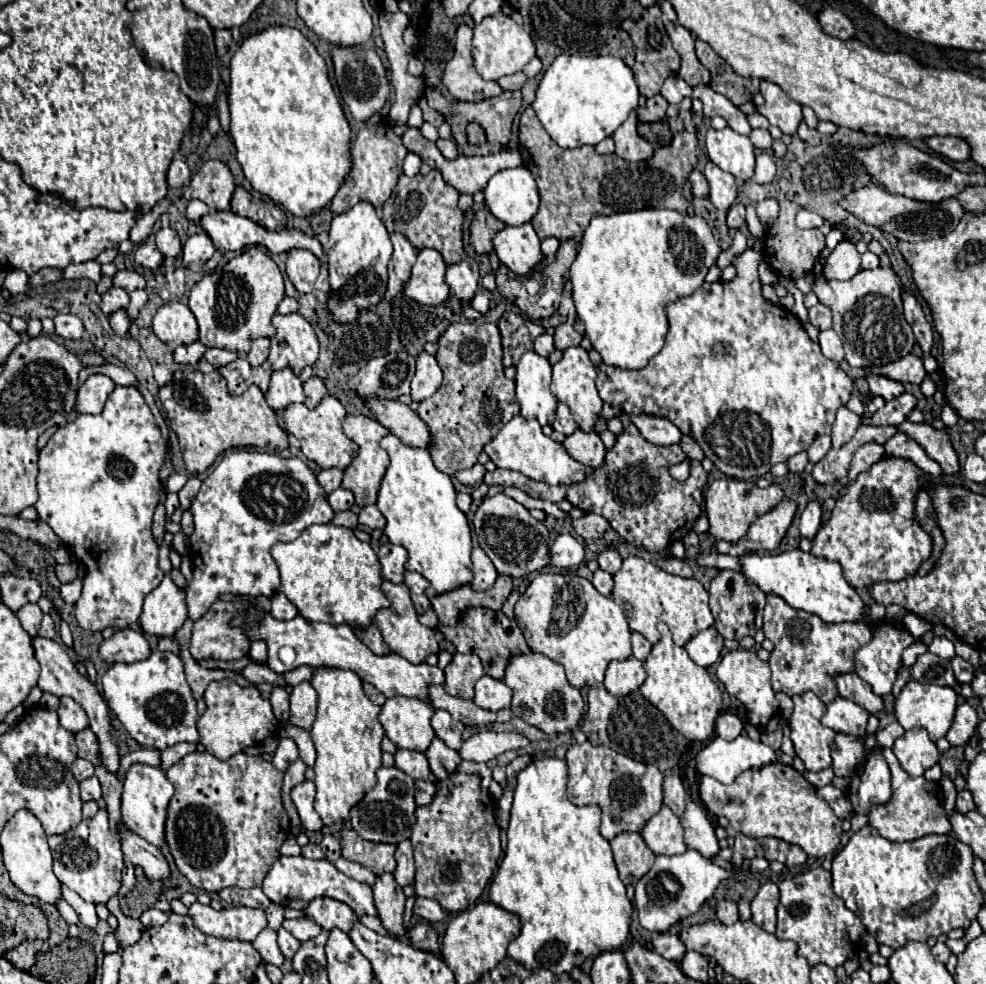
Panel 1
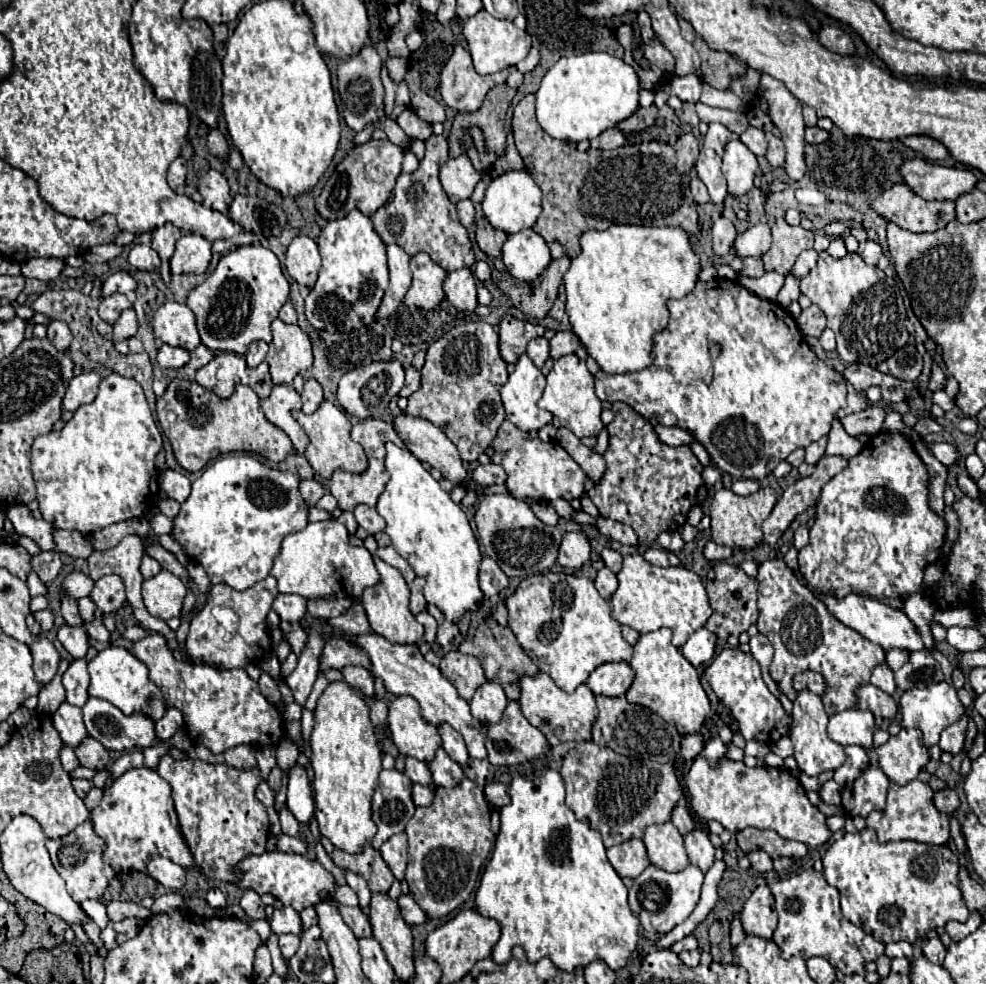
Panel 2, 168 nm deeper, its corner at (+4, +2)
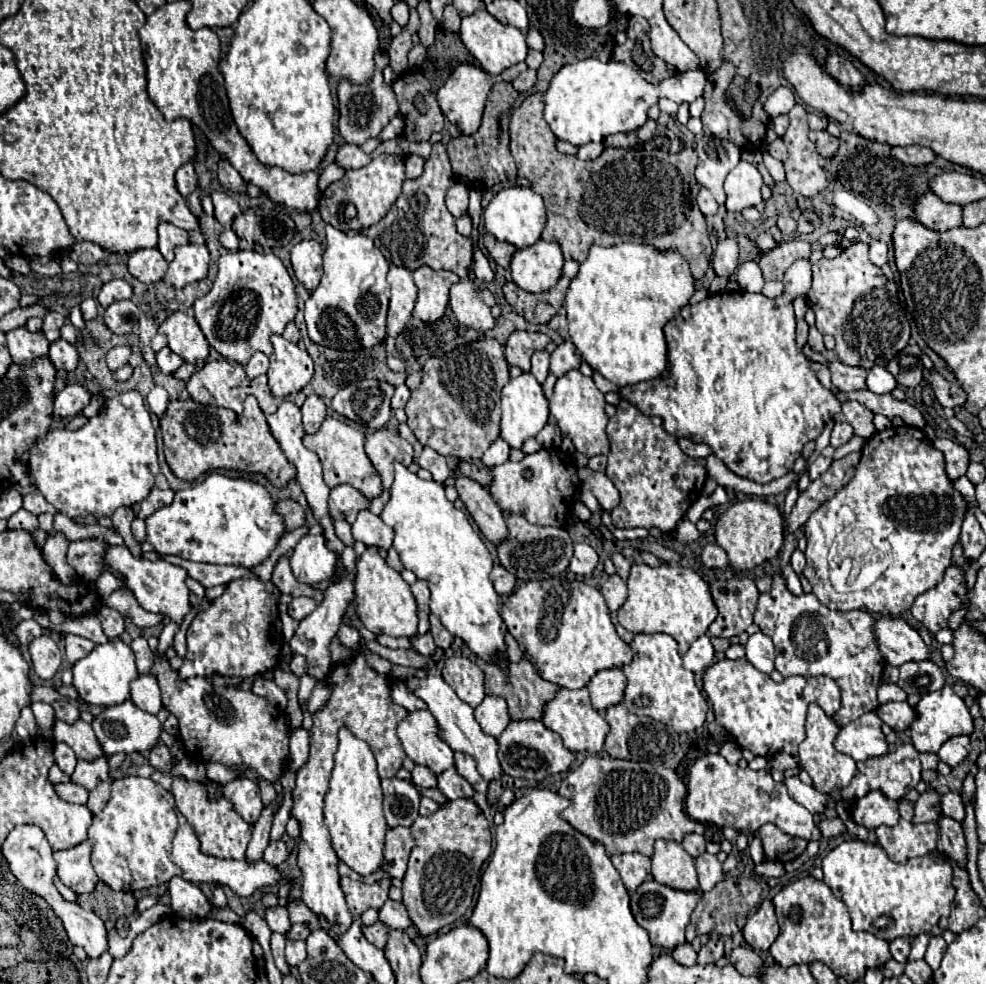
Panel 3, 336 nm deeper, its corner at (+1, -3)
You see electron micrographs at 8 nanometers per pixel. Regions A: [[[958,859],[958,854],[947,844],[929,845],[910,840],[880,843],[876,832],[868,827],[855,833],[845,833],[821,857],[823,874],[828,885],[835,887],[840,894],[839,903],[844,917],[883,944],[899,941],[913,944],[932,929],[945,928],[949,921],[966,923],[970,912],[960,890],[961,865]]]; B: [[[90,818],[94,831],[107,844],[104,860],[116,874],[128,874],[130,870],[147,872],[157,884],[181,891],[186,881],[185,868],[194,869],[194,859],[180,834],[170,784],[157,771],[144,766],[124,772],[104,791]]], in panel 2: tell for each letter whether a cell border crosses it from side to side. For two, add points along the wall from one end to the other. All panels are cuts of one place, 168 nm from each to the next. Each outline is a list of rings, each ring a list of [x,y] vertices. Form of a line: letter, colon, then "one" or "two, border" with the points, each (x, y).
A: one
B: two, border (184, 868), (166, 856), (152, 854), (146, 860), (146, 871)

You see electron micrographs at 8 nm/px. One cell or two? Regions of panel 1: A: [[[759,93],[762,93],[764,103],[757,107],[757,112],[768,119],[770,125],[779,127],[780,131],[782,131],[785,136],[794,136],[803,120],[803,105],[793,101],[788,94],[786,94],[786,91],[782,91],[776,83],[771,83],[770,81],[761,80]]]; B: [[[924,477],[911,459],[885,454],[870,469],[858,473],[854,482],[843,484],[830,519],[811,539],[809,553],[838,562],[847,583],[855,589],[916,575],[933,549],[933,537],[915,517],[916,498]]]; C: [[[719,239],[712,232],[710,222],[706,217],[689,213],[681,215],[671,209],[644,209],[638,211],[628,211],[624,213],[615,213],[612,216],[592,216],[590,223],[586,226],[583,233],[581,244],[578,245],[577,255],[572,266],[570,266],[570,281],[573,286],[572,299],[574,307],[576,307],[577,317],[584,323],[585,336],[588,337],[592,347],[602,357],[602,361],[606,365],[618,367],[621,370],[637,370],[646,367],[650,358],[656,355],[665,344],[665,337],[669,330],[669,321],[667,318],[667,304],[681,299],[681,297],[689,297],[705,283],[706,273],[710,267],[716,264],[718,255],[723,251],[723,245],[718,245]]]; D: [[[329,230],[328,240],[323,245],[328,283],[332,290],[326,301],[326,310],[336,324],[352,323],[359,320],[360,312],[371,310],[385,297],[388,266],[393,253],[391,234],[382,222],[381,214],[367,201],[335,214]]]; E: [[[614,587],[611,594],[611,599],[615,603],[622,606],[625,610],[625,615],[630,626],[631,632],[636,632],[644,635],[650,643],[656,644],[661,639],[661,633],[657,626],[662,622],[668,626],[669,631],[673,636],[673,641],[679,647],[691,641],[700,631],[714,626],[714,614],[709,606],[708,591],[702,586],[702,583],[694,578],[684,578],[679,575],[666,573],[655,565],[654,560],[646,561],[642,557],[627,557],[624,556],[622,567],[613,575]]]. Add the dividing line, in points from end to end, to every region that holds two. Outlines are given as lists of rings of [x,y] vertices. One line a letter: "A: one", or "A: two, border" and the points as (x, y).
A: one
B: one
C: one
D: one
E: one

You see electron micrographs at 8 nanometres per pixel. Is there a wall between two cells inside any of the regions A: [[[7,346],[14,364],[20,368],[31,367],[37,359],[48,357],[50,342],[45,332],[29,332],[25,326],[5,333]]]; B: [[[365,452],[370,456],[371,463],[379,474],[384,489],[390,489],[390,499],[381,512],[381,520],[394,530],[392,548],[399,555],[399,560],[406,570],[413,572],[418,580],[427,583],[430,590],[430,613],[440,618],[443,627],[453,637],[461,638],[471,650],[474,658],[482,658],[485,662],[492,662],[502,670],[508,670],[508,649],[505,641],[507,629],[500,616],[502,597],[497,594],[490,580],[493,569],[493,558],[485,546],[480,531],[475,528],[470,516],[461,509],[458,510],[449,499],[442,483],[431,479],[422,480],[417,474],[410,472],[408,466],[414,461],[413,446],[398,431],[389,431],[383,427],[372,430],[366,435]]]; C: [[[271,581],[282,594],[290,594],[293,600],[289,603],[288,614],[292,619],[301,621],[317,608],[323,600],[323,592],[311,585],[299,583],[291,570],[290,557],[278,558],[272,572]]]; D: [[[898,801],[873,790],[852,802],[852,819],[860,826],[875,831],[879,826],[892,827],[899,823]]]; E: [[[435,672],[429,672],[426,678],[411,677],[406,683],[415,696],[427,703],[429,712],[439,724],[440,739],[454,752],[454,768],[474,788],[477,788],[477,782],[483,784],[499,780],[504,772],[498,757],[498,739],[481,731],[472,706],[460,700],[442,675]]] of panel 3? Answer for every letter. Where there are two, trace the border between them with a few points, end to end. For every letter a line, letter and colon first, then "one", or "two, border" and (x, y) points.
A: one
B: two, border (406, 467), (399, 461), (393, 464), (393, 479), (390, 488)
C: two, border (293, 597), (309, 595), (317, 604)
D: one
E: two, border (454, 753), (456, 751), (467, 753), (474, 760), (476, 770), (483, 781)

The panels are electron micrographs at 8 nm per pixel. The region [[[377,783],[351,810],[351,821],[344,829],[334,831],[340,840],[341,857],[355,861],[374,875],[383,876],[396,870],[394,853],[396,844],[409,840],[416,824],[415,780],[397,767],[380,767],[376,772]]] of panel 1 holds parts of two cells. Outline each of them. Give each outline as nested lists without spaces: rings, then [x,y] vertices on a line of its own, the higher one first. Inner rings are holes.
[[[380,767],[376,772],[377,783],[351,810],[348,827],[356,830],[360,837],[374,843],[396,846],[409,840],[416,824],[415,780],[397,767]]]
[[[348,825],[340,831],[334,831],[333,836],[340,840],[341,857],[344,859],[363,865],[377,876],[393,873],[396,870],[397,864],[394,857],[396,846],[363,839]]]

